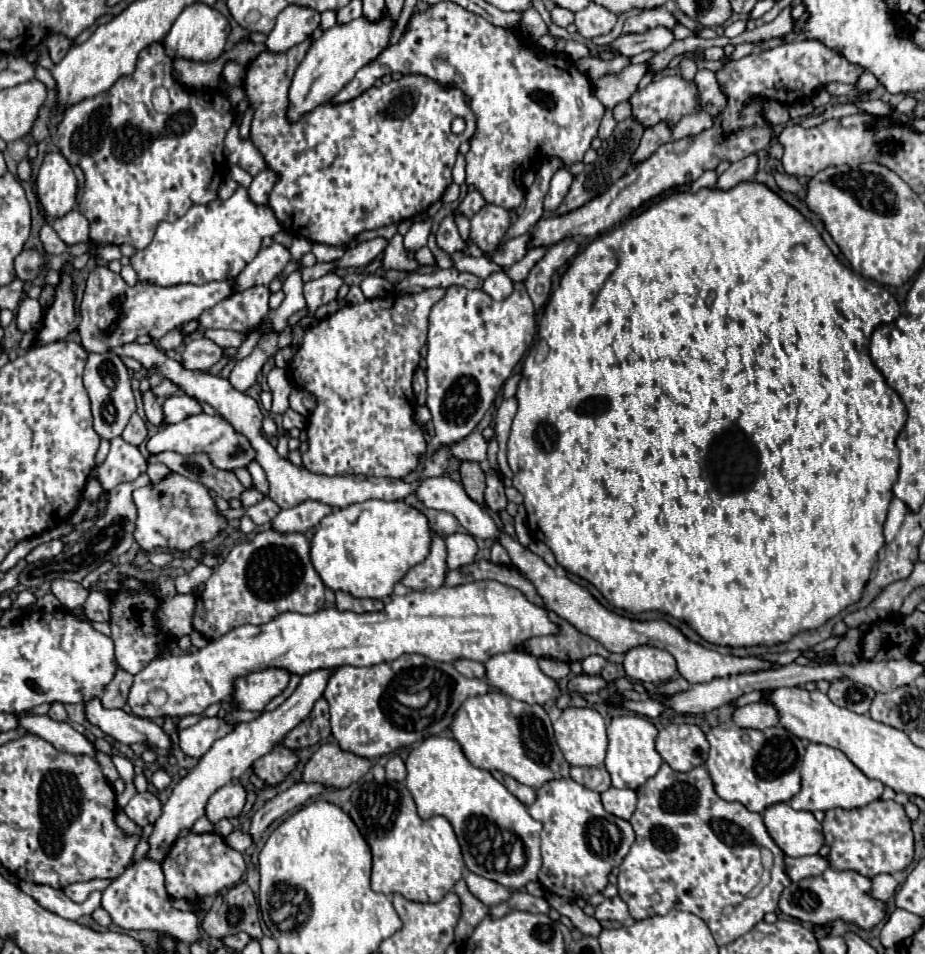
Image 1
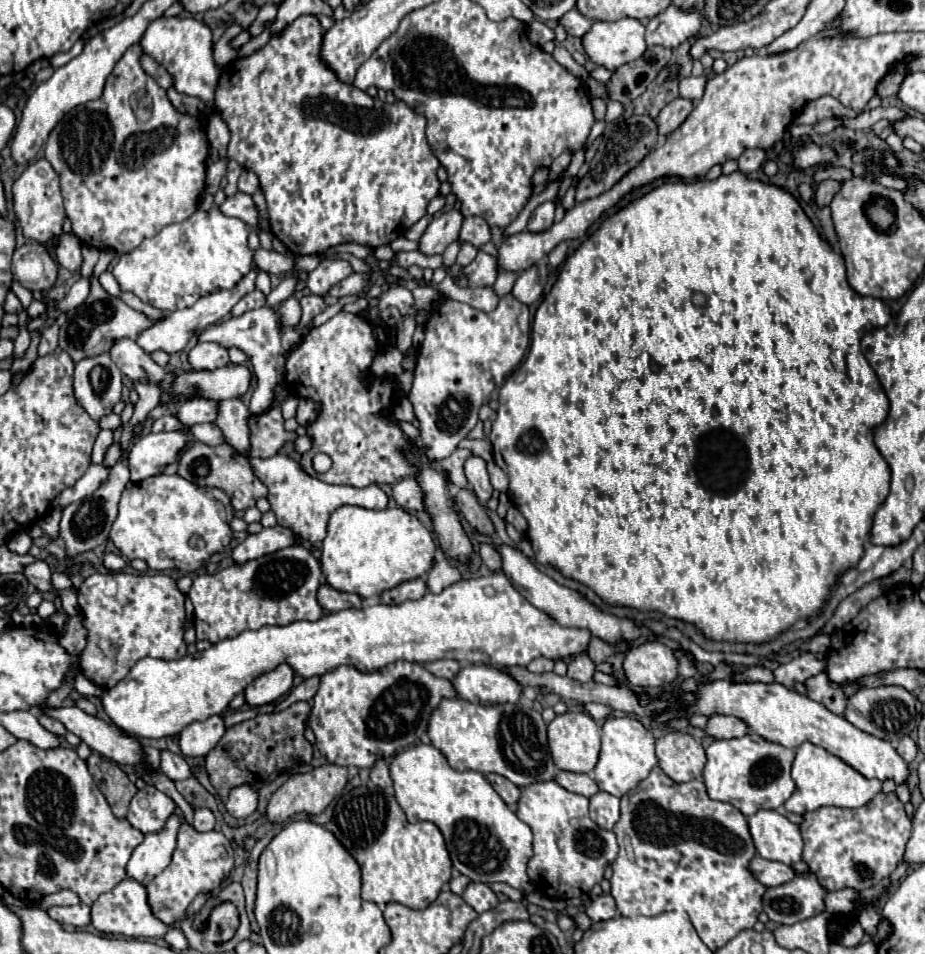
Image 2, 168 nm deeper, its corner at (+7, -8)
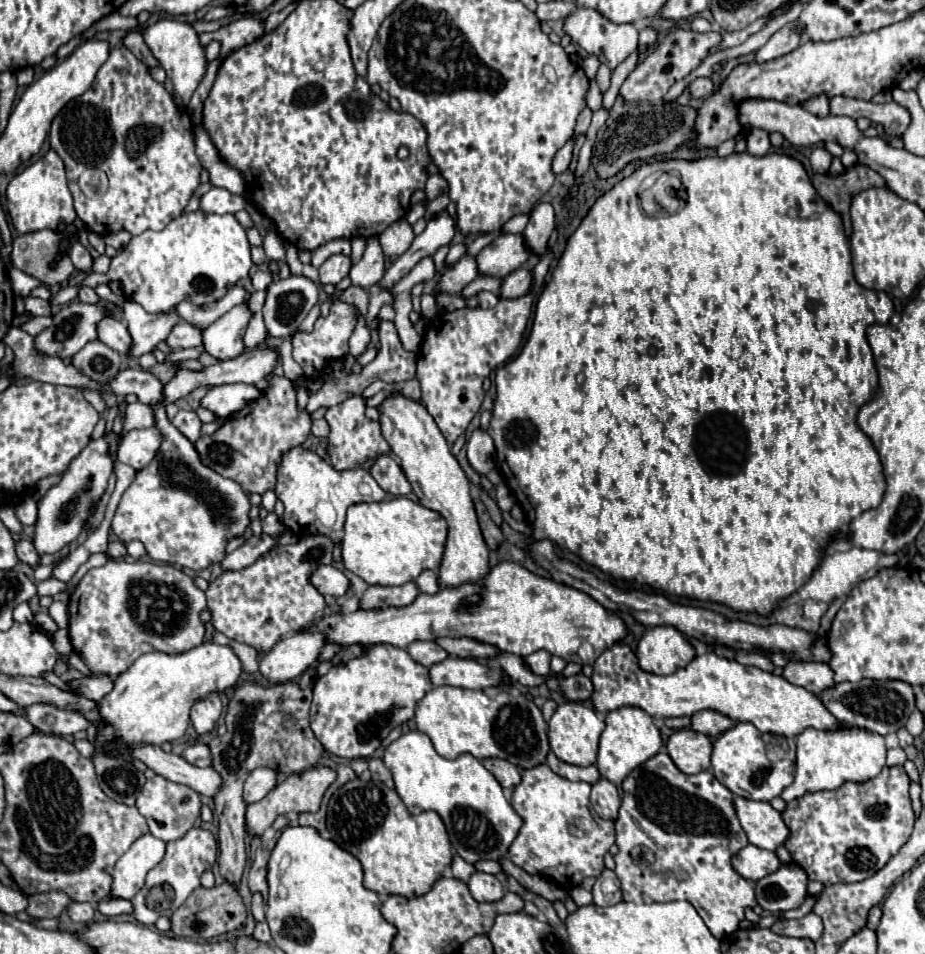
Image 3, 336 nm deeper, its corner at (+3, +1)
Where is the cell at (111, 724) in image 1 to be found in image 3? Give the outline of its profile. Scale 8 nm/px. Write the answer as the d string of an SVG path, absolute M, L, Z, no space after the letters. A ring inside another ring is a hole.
M197 743L197 745L191 745L187 747L181 757L185 761L189 761L191 765L197 765L197 767L209 767L211 765L211 753L209 753L209 747L203 745L203 743Z

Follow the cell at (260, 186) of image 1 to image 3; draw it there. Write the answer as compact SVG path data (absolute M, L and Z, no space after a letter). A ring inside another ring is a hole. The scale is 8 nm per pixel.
M211 187L209 193L201 195L201 209L205 213L237 213L245 209L245 201L239 195L229 193L227 189L221 187Z

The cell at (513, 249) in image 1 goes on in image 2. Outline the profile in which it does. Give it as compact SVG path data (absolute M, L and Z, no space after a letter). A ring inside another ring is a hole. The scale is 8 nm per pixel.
M479 250L477 258L463 266L463 276L467 278L467 286L471 288L483 288L483 286L493 286L497 278L497 258L489 256L487 252Z

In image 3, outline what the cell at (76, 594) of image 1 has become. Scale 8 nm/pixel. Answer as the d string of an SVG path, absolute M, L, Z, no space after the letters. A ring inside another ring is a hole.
M17 541L17 557L27 565L39 565L41 559L31 541Z

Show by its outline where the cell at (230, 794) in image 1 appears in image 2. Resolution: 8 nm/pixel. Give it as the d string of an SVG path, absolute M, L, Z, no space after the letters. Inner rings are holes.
M243 784L243 786L237 786L231 794L229 794L229 800L227 800L227 812L235 818L247 818L255 812L257 808L257 798L259 798L259 792L251 786L251 784Z

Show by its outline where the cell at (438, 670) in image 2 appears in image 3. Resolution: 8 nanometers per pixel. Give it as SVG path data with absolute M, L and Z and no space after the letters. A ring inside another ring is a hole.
M415 641L415 643L411 643L407 647L407 651L411 653L411 657L417 663L421 663L425 667L441 663L441 661L445 661L449 657L447 651L443 647L439 647L437 643L433 643L433 641Z

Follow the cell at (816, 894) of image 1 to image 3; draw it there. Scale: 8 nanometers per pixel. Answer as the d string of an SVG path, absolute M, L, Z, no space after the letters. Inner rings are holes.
M797 863L781 865L779 871L757 881L757 903L771 913L799 909L807 899L809 877Z

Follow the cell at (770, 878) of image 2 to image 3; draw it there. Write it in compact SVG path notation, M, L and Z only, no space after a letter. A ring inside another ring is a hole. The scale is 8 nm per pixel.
M747 845L733 857L733 867L741 877L759 881L769 873L775 873L781 867L781 861L775 851L765 851L755 845Z

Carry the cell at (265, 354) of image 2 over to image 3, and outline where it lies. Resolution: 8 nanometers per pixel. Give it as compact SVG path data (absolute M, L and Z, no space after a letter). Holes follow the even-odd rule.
M181 321L179 325L175 325L175 329L171 331L171 335L167 337L167 345L171 345L173 351L185 349L185 347L199 347L201 345L201 333L203 329Z

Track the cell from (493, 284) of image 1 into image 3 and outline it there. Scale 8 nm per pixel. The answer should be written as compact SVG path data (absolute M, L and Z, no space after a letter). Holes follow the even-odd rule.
M481 291L481 293L477 293L475 297L469 299L469 305L483 305L485 309L489 309L489 307L495 307L497 301L499 301L499 297L497 297L495 293L491 293L491 291Z

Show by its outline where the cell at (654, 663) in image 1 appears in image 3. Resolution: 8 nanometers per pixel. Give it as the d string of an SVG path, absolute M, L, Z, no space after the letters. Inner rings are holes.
M669 625L651 627L637 645L637 663L643 671L669 675L685 667L693 657L693 645Z

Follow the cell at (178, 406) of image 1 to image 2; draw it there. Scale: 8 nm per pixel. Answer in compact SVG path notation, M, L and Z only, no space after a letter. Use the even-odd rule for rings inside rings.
M191 398L179 404L179 414L177 418L191 428L193 424L203 424L203 422L215 422L217 420L217 408L219 402L217 400L209 400L209 398Z

